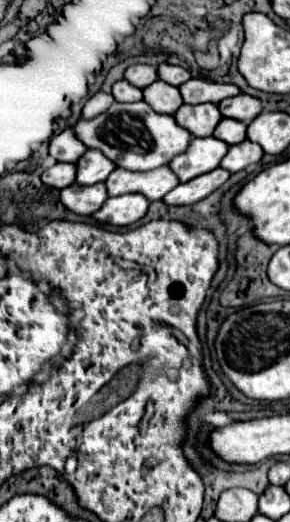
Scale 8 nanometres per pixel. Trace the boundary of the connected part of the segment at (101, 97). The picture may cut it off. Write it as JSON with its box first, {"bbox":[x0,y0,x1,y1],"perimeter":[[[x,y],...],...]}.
{"bbox":[80,90,114,119],"perimeter":[[[104,90],[96,92],[82,108],[80,119],[92,119],[96,118],[98,114],[102,114],[104,110],[108,110],[108,106],[112,106],[114,102],[114,96],[112,94],[106,94]]]}

